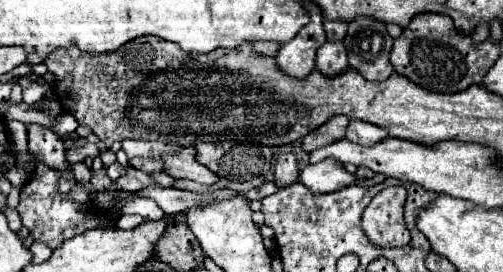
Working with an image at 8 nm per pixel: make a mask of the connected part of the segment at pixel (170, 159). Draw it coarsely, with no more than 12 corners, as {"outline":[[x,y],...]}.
{"outline":[[194,148],[166,156],[166,174],[200,186],[214,186],[220,178],[194,158]]}

